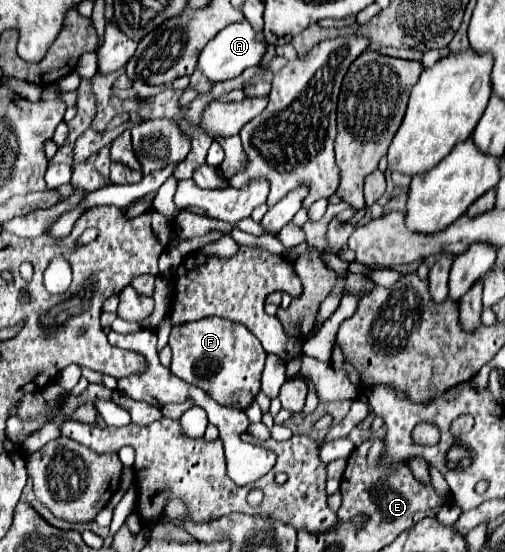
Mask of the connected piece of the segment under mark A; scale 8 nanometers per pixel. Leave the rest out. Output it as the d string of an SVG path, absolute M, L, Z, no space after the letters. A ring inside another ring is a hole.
M242 20L242 22L234 22L230 26L226 26L224 30L220 30L218 36L214 36L202 50L200 54L200 62L198 62L198 68L204 72L204 76L208 76L210 80L214 82L224 82L224 80L230 80L230 78L236 78L240 76L246 68L252 68L252 66L258 66L260 60L264 58L266 54L266 38L262 32L254 30L250 26L248 20Z

